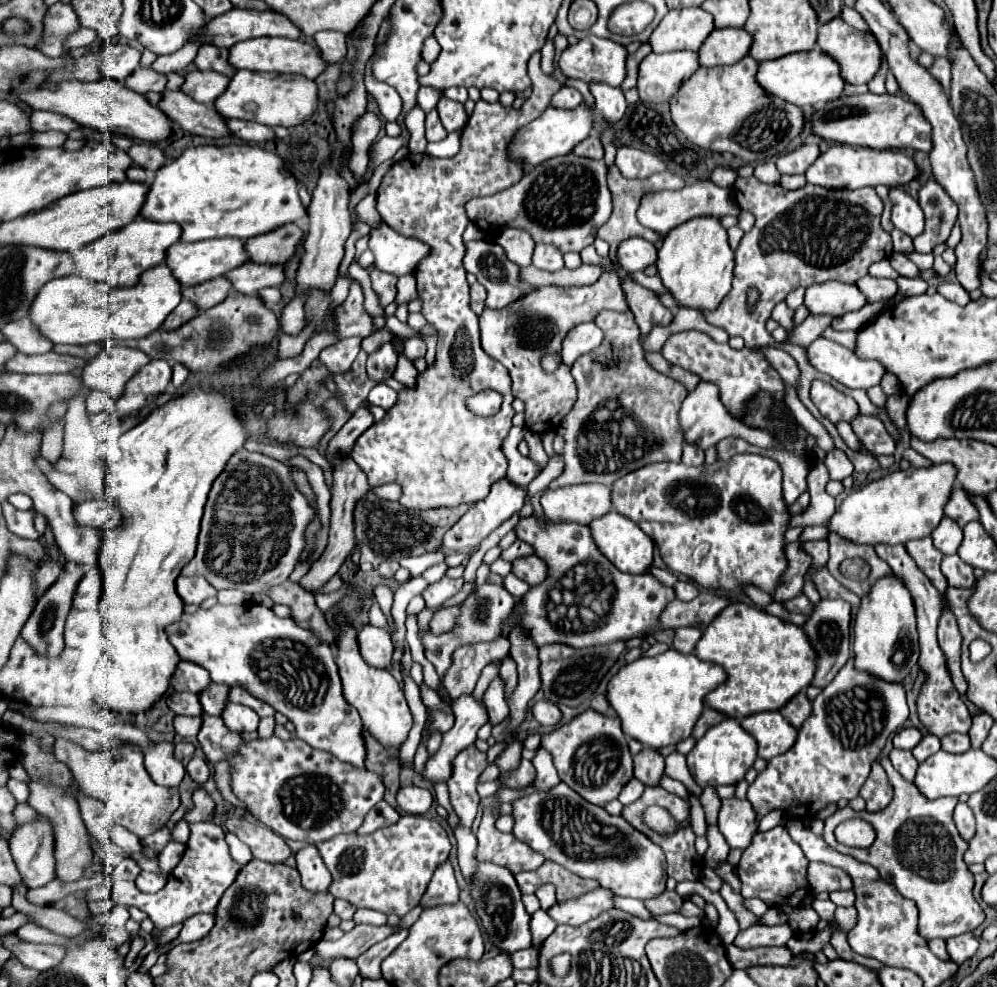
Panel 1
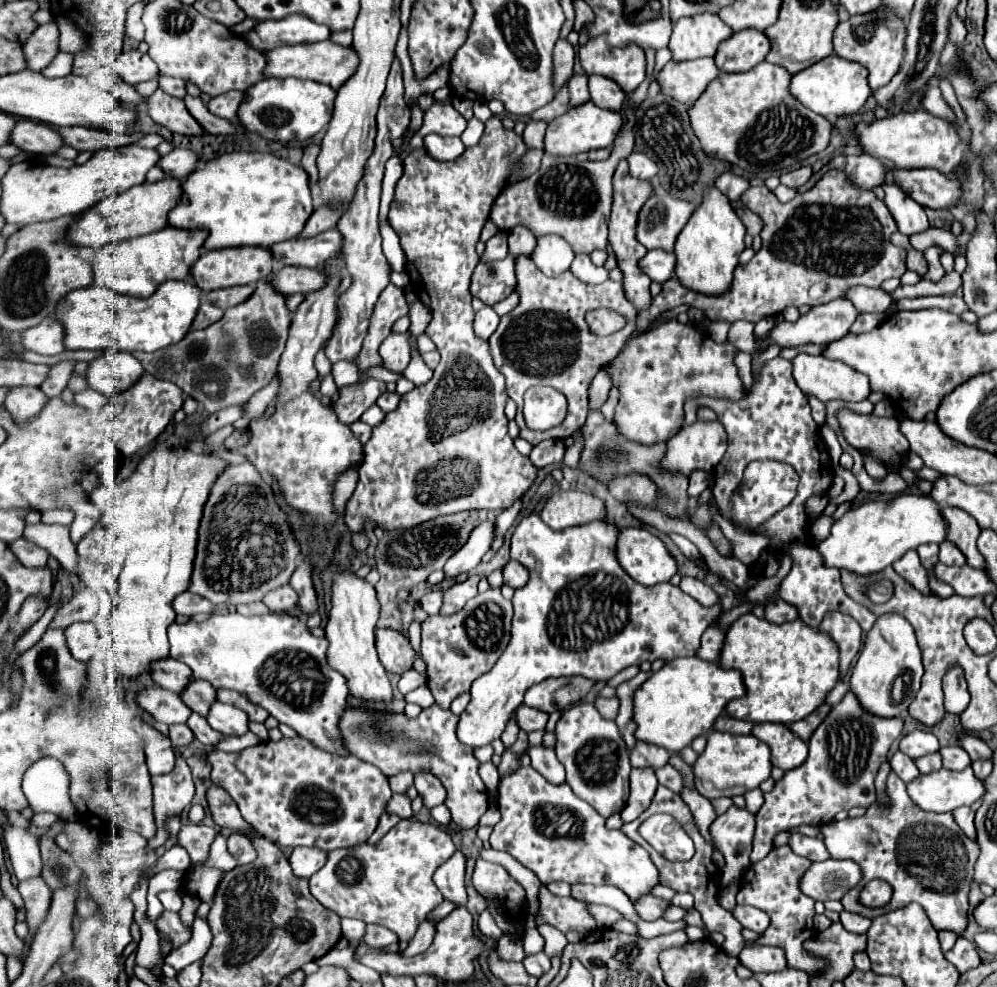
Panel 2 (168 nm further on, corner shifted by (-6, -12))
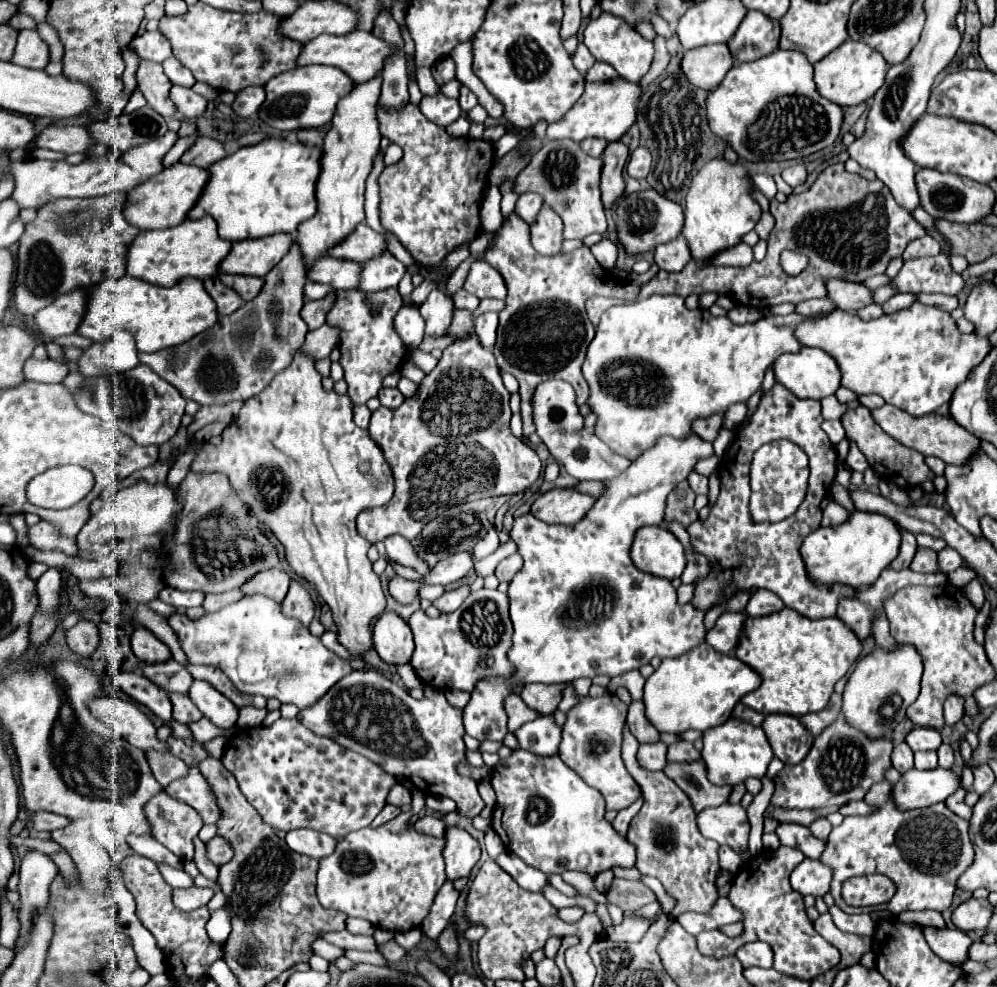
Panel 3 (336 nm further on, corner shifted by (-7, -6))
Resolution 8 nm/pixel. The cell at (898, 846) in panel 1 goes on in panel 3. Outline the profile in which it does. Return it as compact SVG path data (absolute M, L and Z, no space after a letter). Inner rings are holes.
M876 783L864 801L874 809L866 817L844 817L842 825L834 827L820 863L832 867L832 897L834 903L846 913L872 913L874 909L890 909L894 915L902 911L936 909L944 911L952 903L956 879L972 865L974 849L968 839L968 821L960 819L944 803L926 809L898 811L892 801L892 783ZM882 873L894 881L896 895L880 907L850 907L840 895L842 881L854 875Z

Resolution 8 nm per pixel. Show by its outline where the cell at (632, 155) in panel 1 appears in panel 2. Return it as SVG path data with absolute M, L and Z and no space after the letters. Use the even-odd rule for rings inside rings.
M631 153L627 157L627 163L629 163L631 175L637 179L653 179L659 173L659 167L655 165L655 161L651 161L643 153Z

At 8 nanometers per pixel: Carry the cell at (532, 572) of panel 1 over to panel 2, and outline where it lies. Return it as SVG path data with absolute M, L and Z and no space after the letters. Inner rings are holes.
M509 561L503 569L503 583L513 589L523 587L527 583L527 569L517 561Z

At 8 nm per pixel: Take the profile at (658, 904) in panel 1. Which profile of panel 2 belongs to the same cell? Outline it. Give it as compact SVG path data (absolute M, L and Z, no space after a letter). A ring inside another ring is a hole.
M641 897L637 903L635 903L635 911L639 913L639 917L643 917L643 921L655 921L655 919L661 919L663 913L671 907L669 901L665 899L659 899L659 897Z

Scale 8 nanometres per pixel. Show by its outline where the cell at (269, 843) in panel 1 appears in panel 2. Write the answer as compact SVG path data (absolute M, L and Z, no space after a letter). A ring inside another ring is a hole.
M231 833L227 839L227 847L239 859L239 863L251 863L257 857L251 837L245 833Z

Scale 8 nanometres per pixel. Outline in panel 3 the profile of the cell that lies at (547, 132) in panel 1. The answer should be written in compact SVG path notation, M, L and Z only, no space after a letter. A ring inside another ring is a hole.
M622 77L610 79L608 83L586 83L582 97L572 105L572 109L564 115L564 119L548 125L546 137L548 139L572 139L578 143L588 137L602 137L606 141L616 141L636 121L640 97L642 97L640 83L628 83Z

